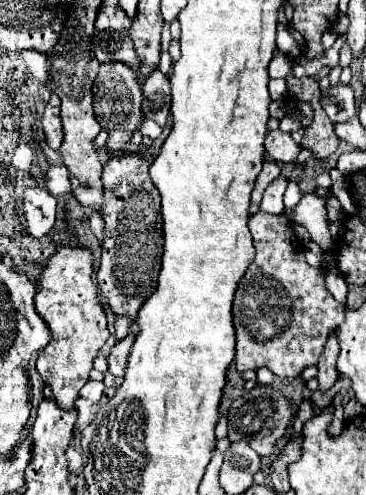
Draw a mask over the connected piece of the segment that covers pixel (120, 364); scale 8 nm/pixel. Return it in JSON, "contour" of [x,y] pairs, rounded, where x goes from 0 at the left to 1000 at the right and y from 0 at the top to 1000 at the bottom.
{"contour":[[[355,673],[350,681],[339,681],[333,689],[322,689],[301,717],[295,717],[295,749],[328,766],[339,758],[339,745],[344,745],[344,733],[350,733],[350,717],[355,717],[355,705],[361,705],[361,693],[366,693],[366,677]]]}

